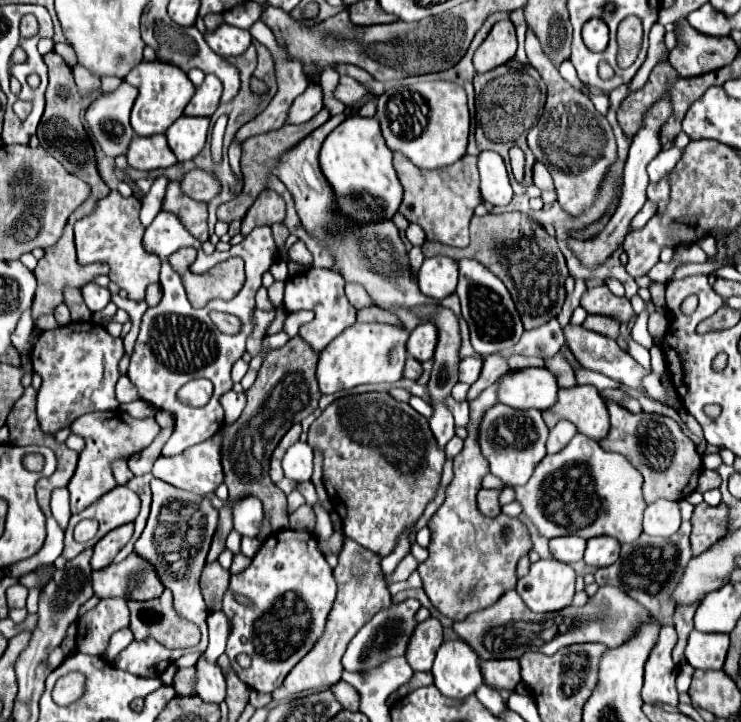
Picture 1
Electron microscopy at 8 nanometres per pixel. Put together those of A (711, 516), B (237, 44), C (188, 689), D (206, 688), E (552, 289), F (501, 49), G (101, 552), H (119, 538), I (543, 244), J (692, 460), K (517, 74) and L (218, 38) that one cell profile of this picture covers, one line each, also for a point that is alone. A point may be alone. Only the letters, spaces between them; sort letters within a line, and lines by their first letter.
A
B L
C
D
E I
F
G H
J
K

